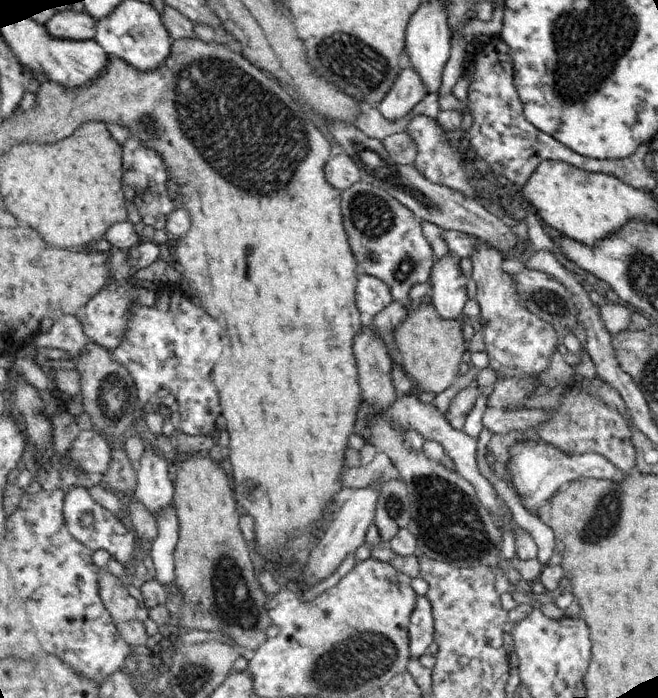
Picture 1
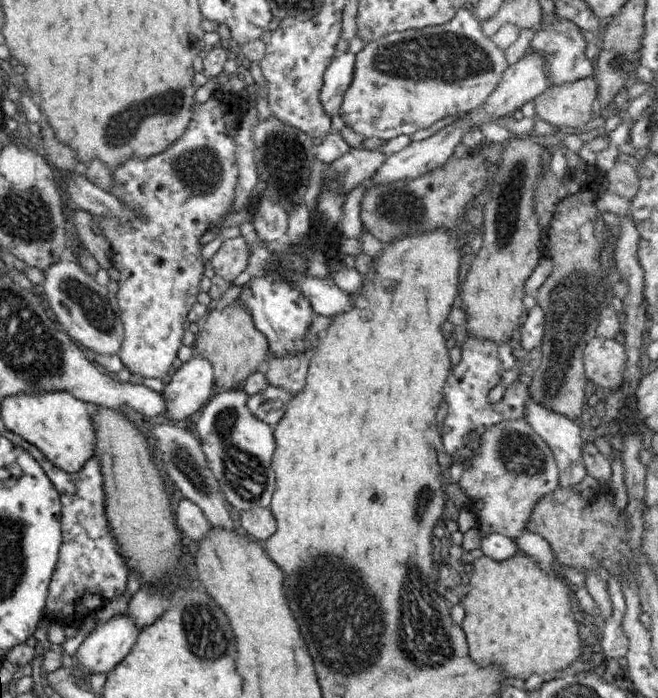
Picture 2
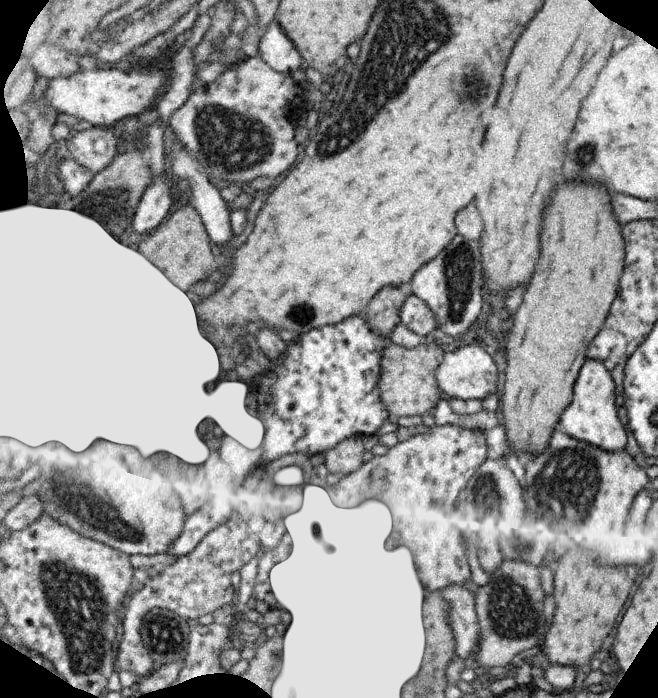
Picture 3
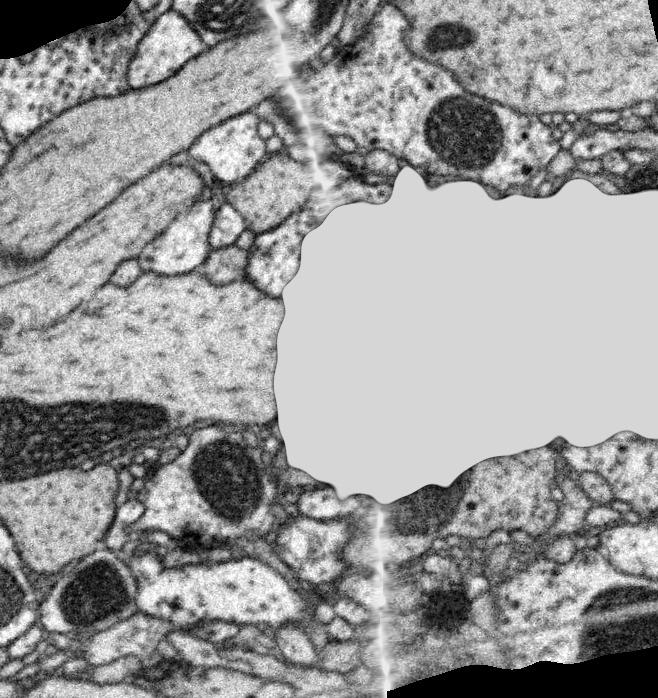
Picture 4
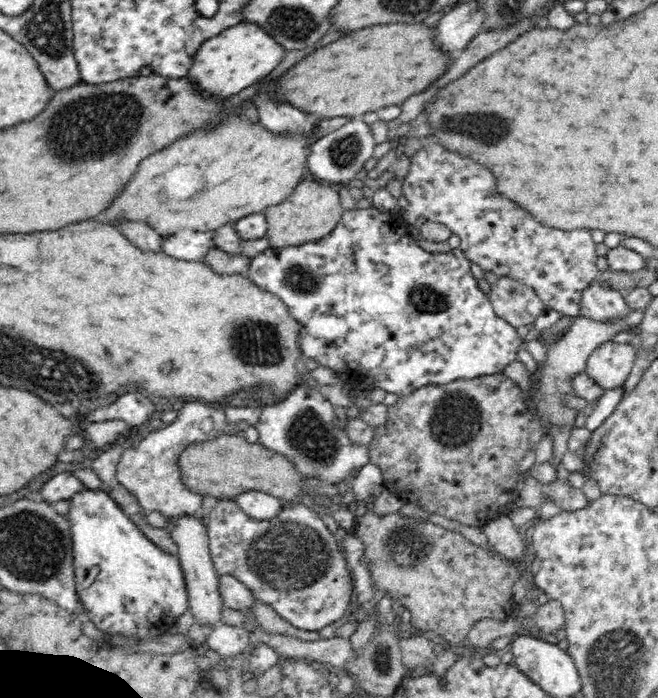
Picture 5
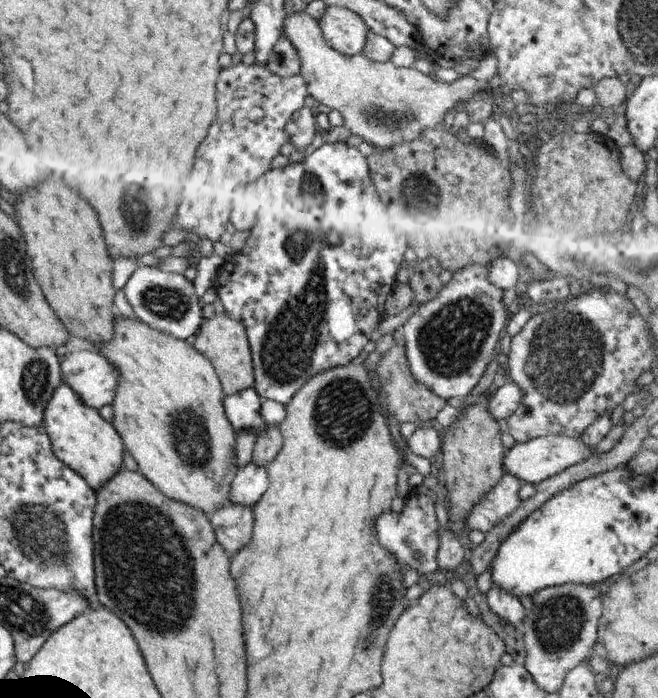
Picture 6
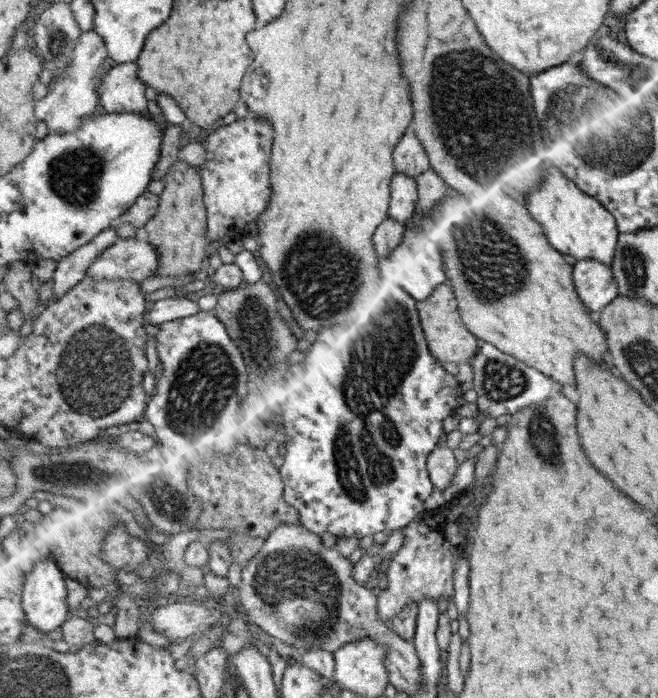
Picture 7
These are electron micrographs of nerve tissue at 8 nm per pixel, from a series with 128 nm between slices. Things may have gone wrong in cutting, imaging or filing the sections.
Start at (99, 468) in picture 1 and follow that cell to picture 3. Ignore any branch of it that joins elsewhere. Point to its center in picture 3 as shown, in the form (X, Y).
(94, 149)

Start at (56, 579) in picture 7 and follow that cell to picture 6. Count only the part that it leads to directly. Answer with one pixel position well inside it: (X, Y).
(645, 111)

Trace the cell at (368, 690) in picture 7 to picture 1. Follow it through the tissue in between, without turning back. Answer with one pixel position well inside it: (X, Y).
(343, 645)

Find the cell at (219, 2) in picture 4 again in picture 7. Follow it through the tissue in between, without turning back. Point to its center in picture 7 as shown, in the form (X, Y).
(655, 264)

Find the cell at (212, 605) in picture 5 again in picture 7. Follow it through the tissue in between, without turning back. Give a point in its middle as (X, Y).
(134, 260)

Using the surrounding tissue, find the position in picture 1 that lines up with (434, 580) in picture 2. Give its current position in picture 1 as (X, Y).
(158, 182)

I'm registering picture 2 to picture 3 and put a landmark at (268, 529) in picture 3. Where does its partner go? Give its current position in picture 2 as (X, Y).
(267, 141)

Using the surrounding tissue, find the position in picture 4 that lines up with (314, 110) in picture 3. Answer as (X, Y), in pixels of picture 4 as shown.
(153, 454)

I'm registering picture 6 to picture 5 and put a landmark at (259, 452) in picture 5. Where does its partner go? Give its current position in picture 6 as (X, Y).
(462, 392)

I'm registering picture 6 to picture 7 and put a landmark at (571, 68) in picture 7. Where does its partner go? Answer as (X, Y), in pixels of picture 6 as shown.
(61, 613)

